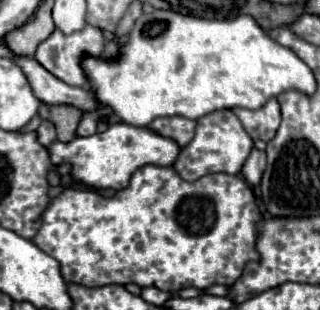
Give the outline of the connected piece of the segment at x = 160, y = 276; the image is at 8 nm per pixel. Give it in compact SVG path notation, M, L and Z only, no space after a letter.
M144 165L132 175L130 185L110 199L90 189L64 189L42 213L40 229L32 241L60 263L60 273L66 283L84 287L136 283L140 287L156 285L162 291L186 287L206 289L210 285L232 285L242 275L244 265L258 259L254 245L256 223L260 219L262 213L252 187L240 175L214 173L188 183L174 167Z

